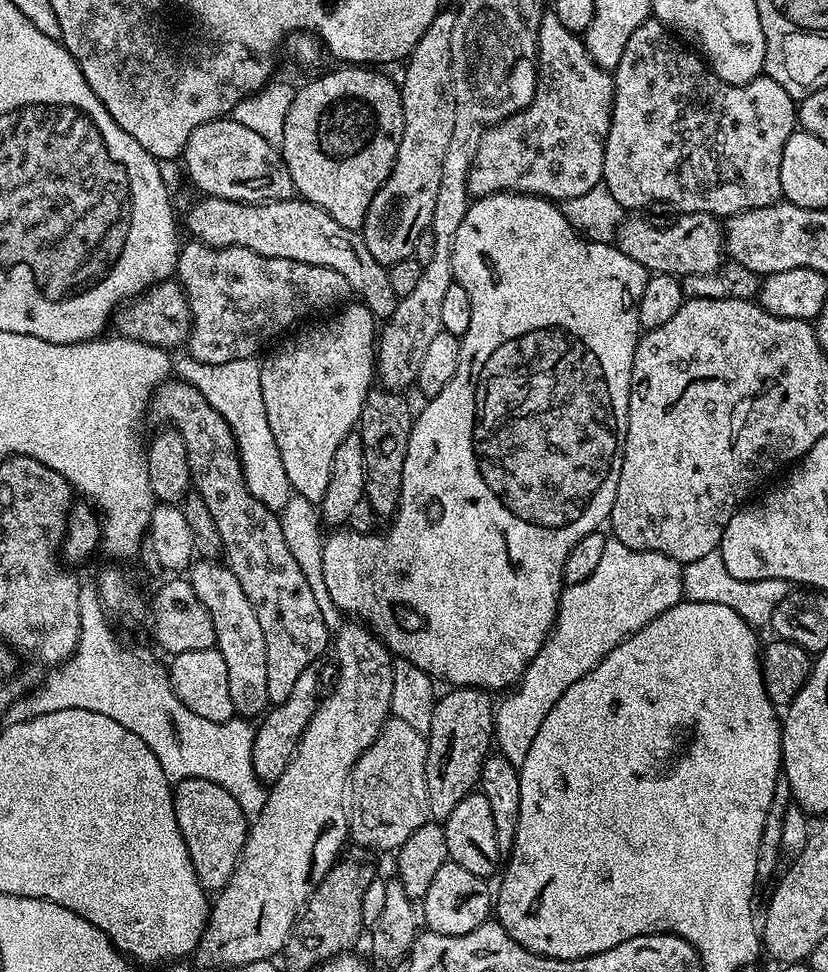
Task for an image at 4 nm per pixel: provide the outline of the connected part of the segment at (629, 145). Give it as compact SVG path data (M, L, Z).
M649 18L630 34L630 42L626 42L626 50L622 50L622 62L614 70L616 93L612 103L612 125L606 138L606 154L604 155L603 183L618 198L618 202L625 210L639 208L644 210L648 204L654 202L672 203L681 213L709 212L721 218L736 218L746 211L756 207L766 207L777 203L781 199L782 182L782 150L792 132L798 128L798 104L778 82L774 82L766 75L758 75L745 84L727 84L722 82L710 71L707 63L672 29L666 27L661 20Z

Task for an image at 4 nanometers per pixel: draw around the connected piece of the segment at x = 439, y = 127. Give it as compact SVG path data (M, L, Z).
M455 11L439 12L403 65L404 81L401 79L398 84L404 111L402 138L394 166L378 194L374 194L370 210L366 210L362 229L366 250L385 266L413 259L418 236L432 226L438 182L442 182L442 162L454 134L456 117L450 82L450 37L454 34L455 21Z

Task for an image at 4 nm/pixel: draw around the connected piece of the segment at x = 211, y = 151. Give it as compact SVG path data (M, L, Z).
M231 118L211 120L194 129L182 153L182 167L187 179L192 179L204 196L247 204L291 200L294 196L290 170L281 149Z

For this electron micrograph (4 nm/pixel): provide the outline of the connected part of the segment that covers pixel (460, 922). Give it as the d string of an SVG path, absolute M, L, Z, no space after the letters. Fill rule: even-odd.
M454 863L443 864L430 881L430 890L422 898L422 920L427 931L438 934L470 934L482 926L494 912L494 888L485 877L470 874L463 866Z

